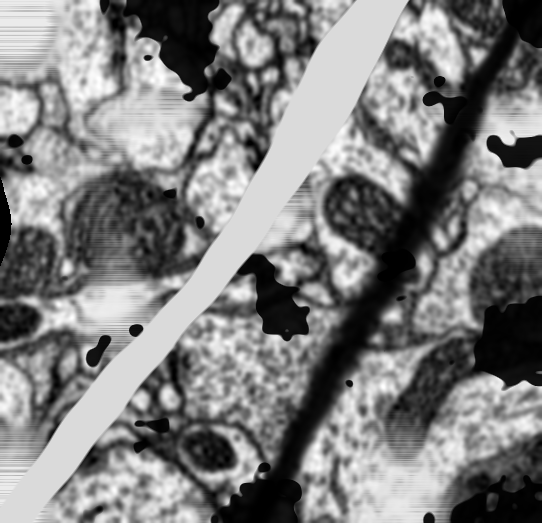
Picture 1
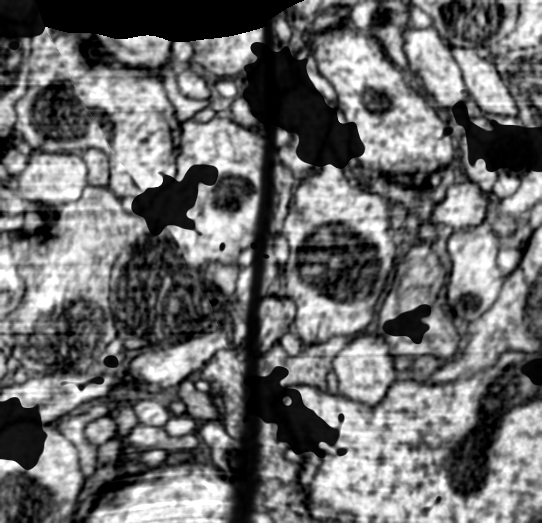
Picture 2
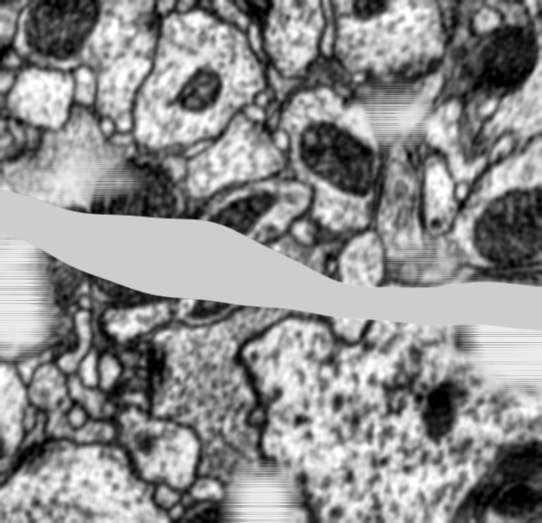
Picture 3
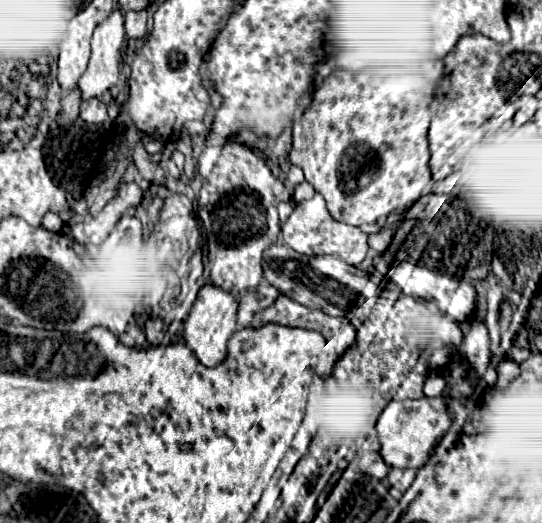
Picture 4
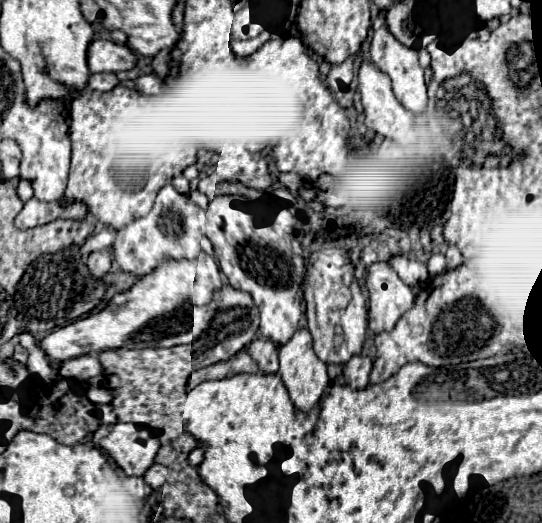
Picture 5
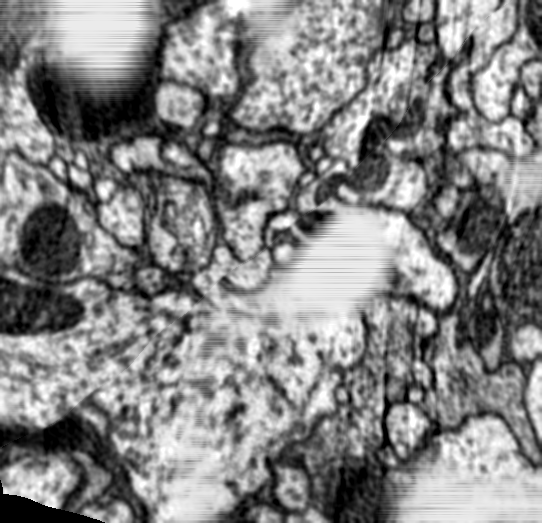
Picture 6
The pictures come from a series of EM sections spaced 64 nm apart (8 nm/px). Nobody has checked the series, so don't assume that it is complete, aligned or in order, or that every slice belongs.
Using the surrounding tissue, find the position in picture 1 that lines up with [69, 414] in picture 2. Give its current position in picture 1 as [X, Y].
[24, 340]

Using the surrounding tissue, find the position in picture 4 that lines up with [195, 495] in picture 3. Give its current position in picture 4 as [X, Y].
[376, 474]

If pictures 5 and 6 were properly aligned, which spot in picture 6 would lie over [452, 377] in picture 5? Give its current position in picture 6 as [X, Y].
[40, 300]

